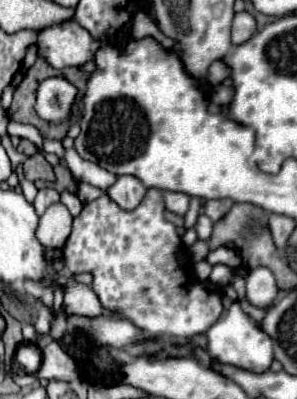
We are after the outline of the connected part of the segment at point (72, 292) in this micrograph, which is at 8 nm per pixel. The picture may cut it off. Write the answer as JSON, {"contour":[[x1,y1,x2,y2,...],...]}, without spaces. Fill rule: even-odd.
{"contour":[[69,277,67,281,69,281,67,293,65,293,65,311,67,311,67,315,71,315,71,313,73,315,99,315,99,313,105,311,97,303,89,305,91,301,95,301,95,293,89,285,77,283,73,277]]}

